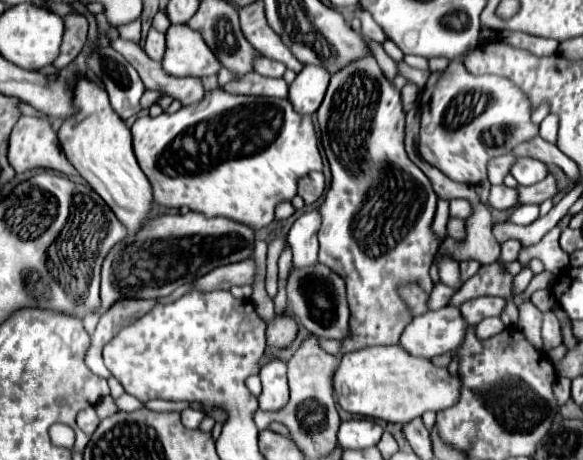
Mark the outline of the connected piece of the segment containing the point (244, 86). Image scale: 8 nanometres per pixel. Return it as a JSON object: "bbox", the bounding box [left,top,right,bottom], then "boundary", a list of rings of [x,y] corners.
{"bbox":[221,72,287,98],"boundary":[[[249,72],[225,86],[221,90],[229,90],[231,94],[251,94],[251,96],[275,96],[275,98],[287,98],[287,82],[283,78],[273,80],[265,78],[257,72]]]}

